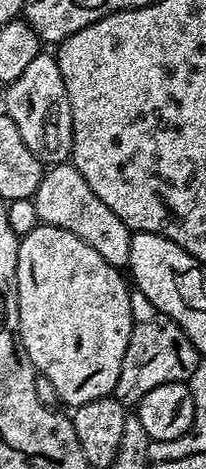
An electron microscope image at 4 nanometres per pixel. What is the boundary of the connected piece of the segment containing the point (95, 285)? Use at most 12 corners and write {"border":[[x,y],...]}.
{"border":[[20,237],[21,346],[62,405],[112,396],[130,285],[83,238]]}

